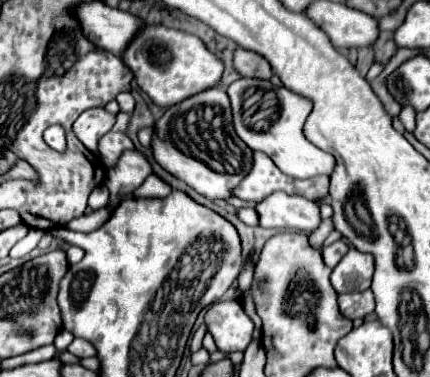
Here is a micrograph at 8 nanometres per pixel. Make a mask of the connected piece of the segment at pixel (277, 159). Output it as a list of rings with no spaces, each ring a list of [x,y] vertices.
[[[257,78],[235,80],[227,88],[227,94],[231,98],[235,132],[253,152],[267,154],[283,174],[293,178],[305,180],[319,174],[331,176],[335,168],[333,156],[309,144],[309,140],[303,136],[303,122],[311,112],[309,100],[289,92],[285,86],[273,86],[269,80]]]

